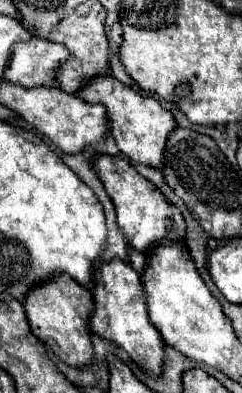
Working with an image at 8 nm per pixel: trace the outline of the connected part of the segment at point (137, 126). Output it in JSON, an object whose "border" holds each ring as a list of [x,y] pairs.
{"border":[[[106,73],[104,77],[96,77],[96,81],[88,81],[88,85],[84,85],[84,89],[80,89],[78,95],[88,103],[102,103],[108,109],[110,135],[114,137],[120,153],[142,165],[162,165],[168,133],[176,127],[176,121],[172,113],[166,111],[154,97],[142,97],[140,93],[122,85],[110,73]]]}

